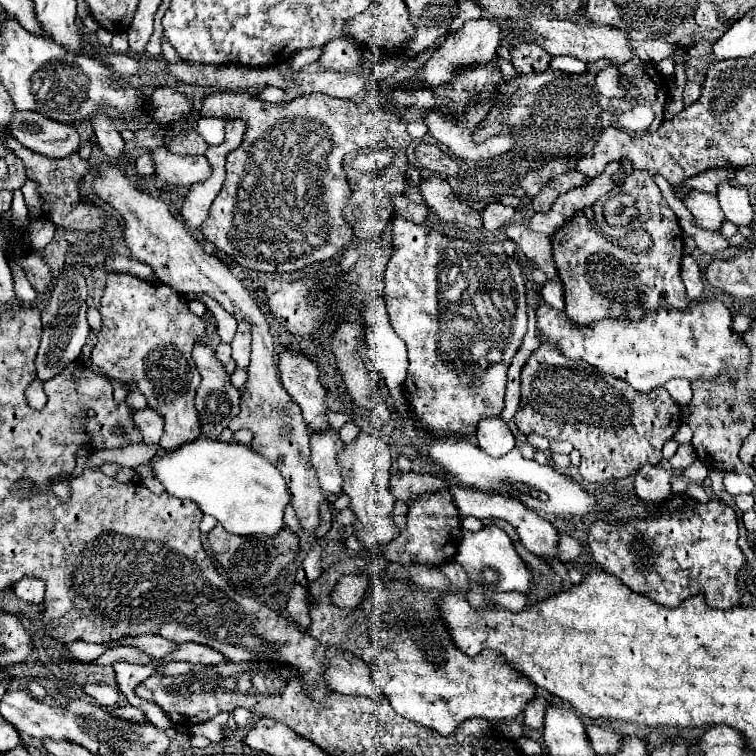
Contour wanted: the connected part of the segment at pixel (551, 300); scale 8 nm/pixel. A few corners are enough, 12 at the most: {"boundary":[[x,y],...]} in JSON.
{"boundary":[[547,281],[541,297],[547,305],[563,311],[561,281]]}

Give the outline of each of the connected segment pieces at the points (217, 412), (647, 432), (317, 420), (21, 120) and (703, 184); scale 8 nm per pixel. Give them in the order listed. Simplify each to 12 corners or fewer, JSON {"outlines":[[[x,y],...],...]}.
{"outlines":[[[195,345],[201,435],[217,439],[239,413],[241,393],[215,351]],[[545,341],[513,421],[605,483],[663,459],[683,411]],[[293,351],[279,355],[283,387],[307,427],[329,431],[329,407],[315,363]],[[17,111],[11,135],[27,149],[63,159],[79,149],[75,125]],[[709,169],[675,187],[675,197],[685,199],[693,189],[717,195],[725,179],[733,179],[729,169]]]}

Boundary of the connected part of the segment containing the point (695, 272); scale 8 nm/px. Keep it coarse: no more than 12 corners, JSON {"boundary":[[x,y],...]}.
{"boundary":[[691,255],[683,257],[683,283],[689,299],[703,295],[699,265]]}

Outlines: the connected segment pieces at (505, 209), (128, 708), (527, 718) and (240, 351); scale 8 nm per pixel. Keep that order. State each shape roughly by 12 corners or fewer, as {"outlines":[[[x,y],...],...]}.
{"outlines":[[[491,203],[483,211],[485,229],[494,231],[510,223],[513,205]],[[133,705],[115,709],[115,715],[145,721],[143,711]],[[535,697],[525,705],[523,723],[531,729],[543,727],[549,702]],[[239,331],[231,343],[233,361],[247,369],[251,331]]]}

